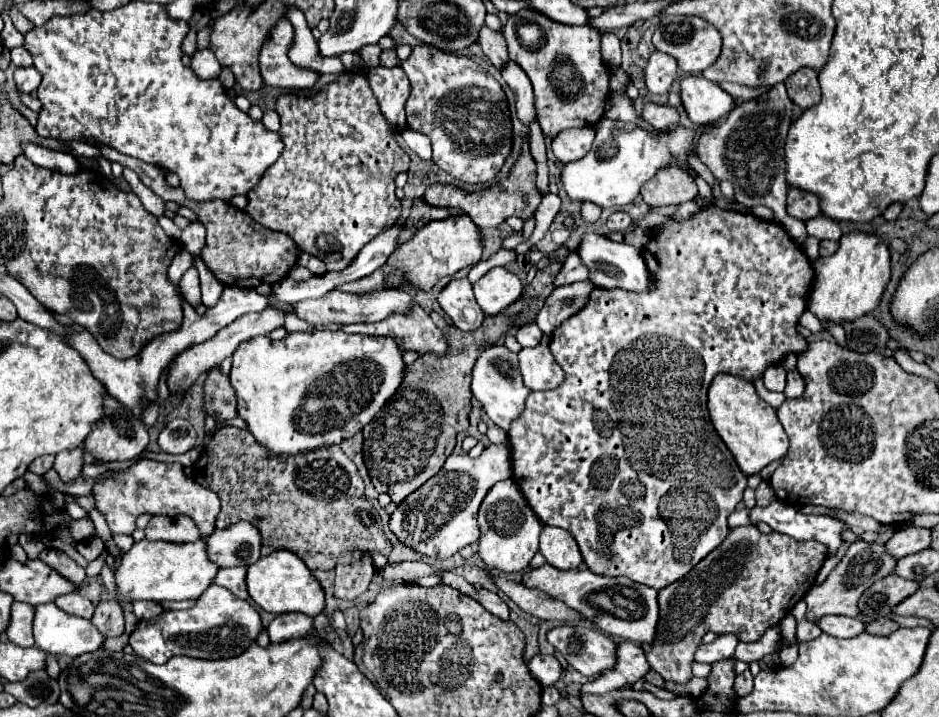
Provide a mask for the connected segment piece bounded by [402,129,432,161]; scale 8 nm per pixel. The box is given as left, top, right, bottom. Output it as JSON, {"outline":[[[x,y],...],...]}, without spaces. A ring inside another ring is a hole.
{"outline":[[[406,129],[406,131],[402,133],[402,137],[404,137],[406,145],[408,145],[420,159],[430,161],[432,151],[430,151],[430,139],[426,139],[426,135],[422,135],[422,133],[418,133],[418,131]]]}

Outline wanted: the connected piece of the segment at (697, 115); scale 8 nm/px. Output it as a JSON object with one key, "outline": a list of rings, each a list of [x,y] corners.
{"outline":[[[698,77],[680,79],[680,97],[684,111],[696,125],[710,125],[720,121],[734,109],[734,99],[720,85]]]}

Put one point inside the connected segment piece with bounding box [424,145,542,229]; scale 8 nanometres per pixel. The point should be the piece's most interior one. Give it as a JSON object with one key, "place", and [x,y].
{"place":[518,195]}

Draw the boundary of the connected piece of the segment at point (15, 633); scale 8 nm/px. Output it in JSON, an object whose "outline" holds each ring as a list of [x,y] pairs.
{"outline":[[[12,603],[12,621],[10,627],[6,629],[8,639],[20,647],[34,647],[32,621],[34,621],[34,605]]]}

